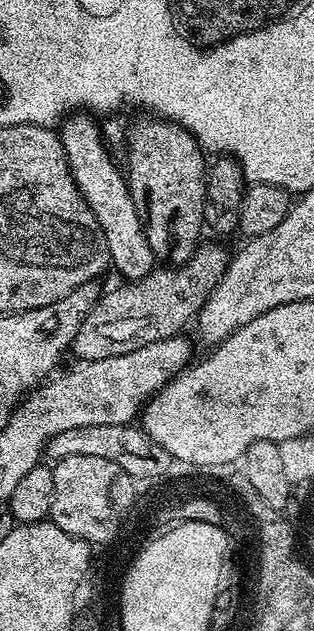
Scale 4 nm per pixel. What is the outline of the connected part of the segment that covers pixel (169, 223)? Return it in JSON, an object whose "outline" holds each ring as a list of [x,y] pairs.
{"outline":[[[163,118],[148,119],[152,120],[140,120],[128,132],[128,168],[126,164],[126,179],[128,181],[128,189],[134,198],[134,206],[140,215],[140,221],[144,227],[146,238],[150,242],[150,250],[154,250],[157,261],[163,262],[168,266],[179,266],[186,264],[189,258],[195,254],[196,249],[200,247],[202,243],[200,231],[205,231],[206,228],[204,223],[204,213],[206,211],[206,201],[208,198],[208,185],[206,183],[206,160],[204,164],[205,153],[202,151],[199,142],[197,142],[197,140],[194,139],[194,137],[184,128],[180,127],[179,124],[175,124],[173,120],[165,120]]]}

